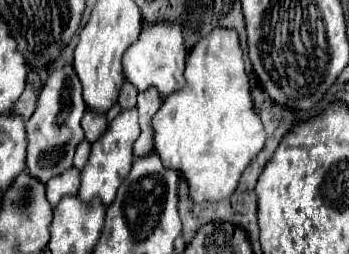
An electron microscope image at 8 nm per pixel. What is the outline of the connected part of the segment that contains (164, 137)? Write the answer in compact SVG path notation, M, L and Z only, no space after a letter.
M213 29L203 37L187 57L185 87L169 95L157 115L153 117L155 151L167 169L175 169L189 185L189 199L193 203L221 201L233 195L239 177L253 157L265 147L265 129L253 109L253 97L249 91L249 77L245 73L243 49L239 47L239 35L235 29Z

